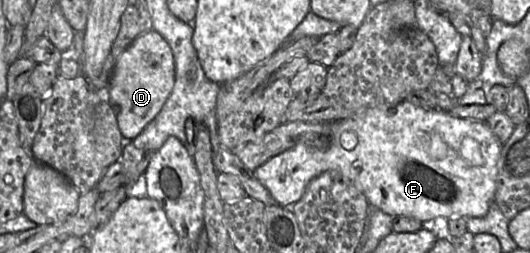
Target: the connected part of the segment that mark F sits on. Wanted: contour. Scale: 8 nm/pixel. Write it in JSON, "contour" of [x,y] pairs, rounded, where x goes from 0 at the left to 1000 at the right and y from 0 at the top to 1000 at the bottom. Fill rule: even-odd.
{"contour":[[[762,395],[734,431],[698,427],[660,466],[623,482],[623,494],[623,565],[617,581],[560,565],[477,676],[525,810],[551,822],[572,775],[583,719],[617,672],[638,676],[658,708],[689,771],[698,822],[715,826],[738,854],[781,858],[794,877],[823,858],[913,858],[932,798],[938,640],[949,569],[917,482],[855,462],[830,431],[802,435]],[[811,526],[830,530],[843,565],[842,621],[821,628],[811,617],[804,581]]]}

